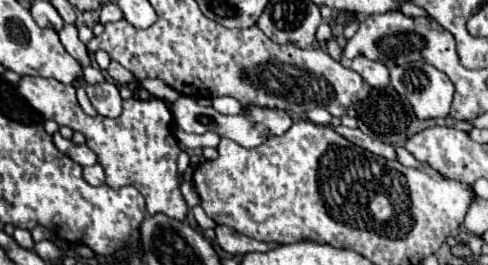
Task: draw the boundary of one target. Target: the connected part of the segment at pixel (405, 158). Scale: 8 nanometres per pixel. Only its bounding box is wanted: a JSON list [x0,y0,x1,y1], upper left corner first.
[395,146,426,167]

